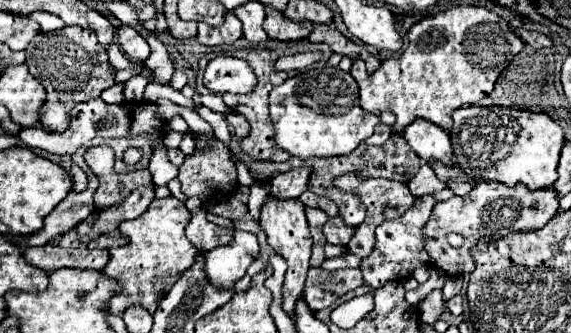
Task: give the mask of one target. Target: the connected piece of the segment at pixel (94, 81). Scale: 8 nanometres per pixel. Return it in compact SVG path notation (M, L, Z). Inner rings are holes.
M67 25L55 31L55 45L39 45L45 51L25 51L29 73L45 87L47 101L41 107L41 127L49 133L63 133L69 127L69 111L77 103L97 99L103 89L115 83L113 65L107 59L107 51L99 45L93 31L79 25Z

